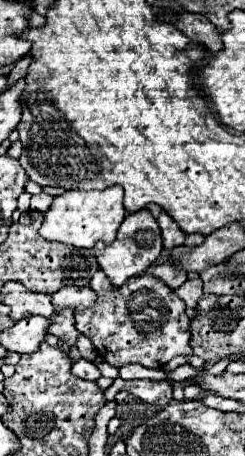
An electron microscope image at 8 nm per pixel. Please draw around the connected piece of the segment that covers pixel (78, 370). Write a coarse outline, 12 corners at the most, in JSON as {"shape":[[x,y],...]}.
{"shape":[[87,359],[75,361],[71,371],[81,379],[97,381],[99,369]]}

